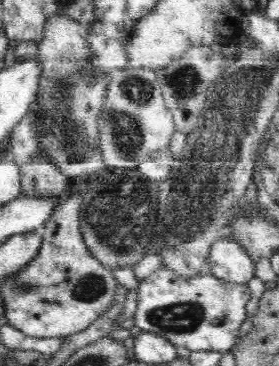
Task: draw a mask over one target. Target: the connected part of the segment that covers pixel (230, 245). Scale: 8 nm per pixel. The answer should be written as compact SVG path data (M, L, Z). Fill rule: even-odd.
M225 237L214 241L208 253L209 272L221 280L244 282L247 284L255 274L255 263L246 250Z

